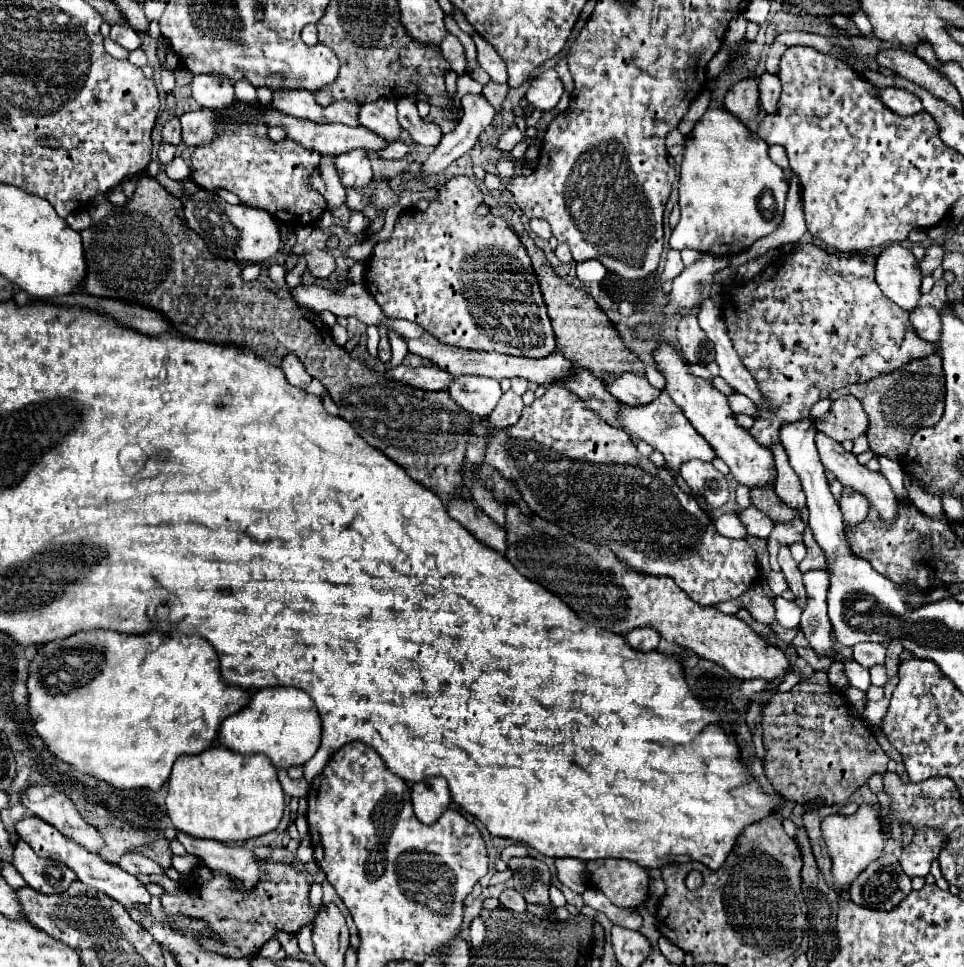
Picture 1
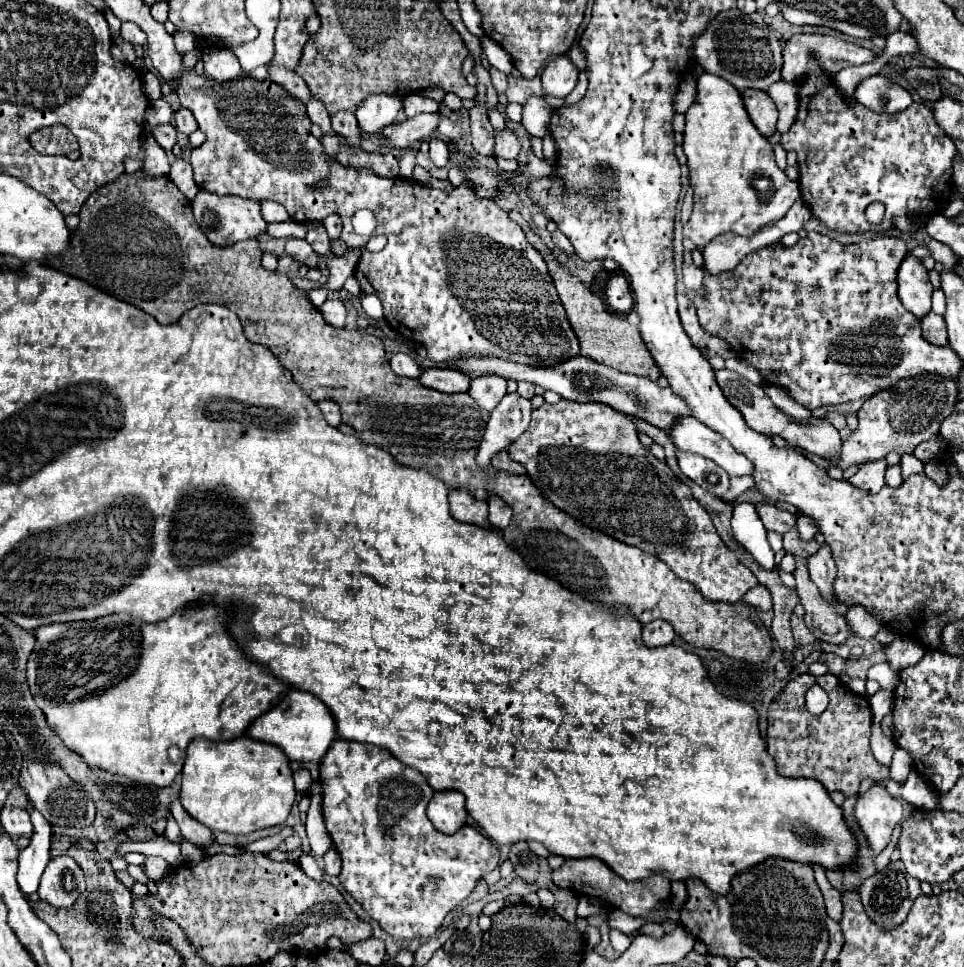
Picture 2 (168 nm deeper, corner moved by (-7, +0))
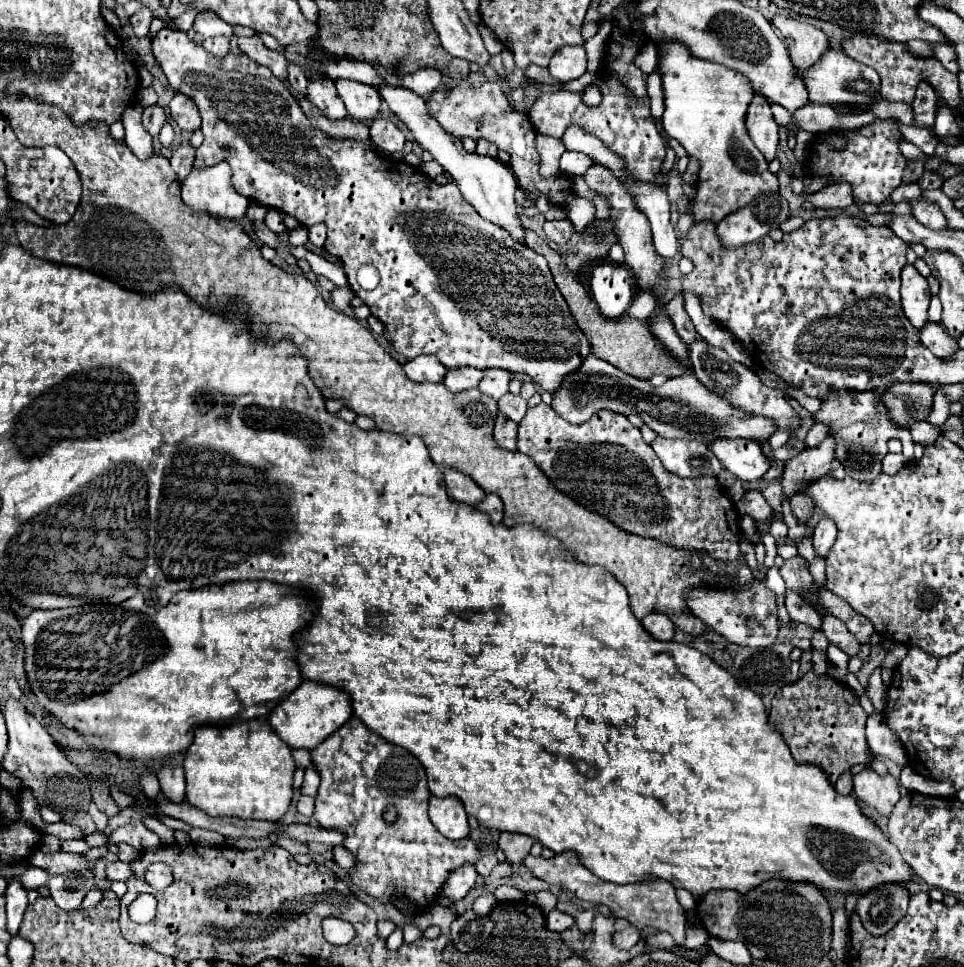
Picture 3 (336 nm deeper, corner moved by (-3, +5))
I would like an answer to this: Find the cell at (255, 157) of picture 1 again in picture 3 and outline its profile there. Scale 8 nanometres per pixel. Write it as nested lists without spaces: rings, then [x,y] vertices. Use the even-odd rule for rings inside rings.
[[[162,27],[152,37],[152,55],[158,61],[158,65],[162,67],[164,75],[168,79],[168,85],[172,89],[176,89],[178,93],[184,93],[186,97],[190,97],[196,103],[196,107],[202,115],[202,127],[200,129],[204,133],[204,143],[196,149],[194,169],[208,169],[208,167],[226,159],[232,167],[232,187],[240,195],[250,197],[254,203],[274,207],[278,211],[286,213],[286,215],[292,215],[302,225],[326,223],[328,237],[326,237],[324,249],[342,259],[344,271],[348,275],[348,285],[352,287],[356,297],[360,297],[370,307],[372,315],[378,317],[384,323],[384,327],[388,331],[388,341],[406,359],[416,357],[416,355],[434,355],[448,369],[456,369],[456,367],[476,367],[476,369],[498,367],[498,369],[506,369],[506,371],[514,371],[514,373],[526,373],[534,383],[542,385],[546,391],[556,391],[562,377],[576,371],[580,367],[580,361],[584,361],[584,357],[590,353],[590,343],[588,343],[586,335],[580,331],[580,327],[576,325],[564,297],[560,295],[560,291],[558,291],[558,287],[552,279],[552,273],[546,265],[546,259],[540,253],[532,251],[528,245],[514,241],[512,235],[504,227],[480,217],[476,213],[476,209],[472,205],[468,205],[468,201],[464,201],[456,183],[438,185],[438,183],[434,183],[434,179],[416,171],[416,167],[410,167],[404,161],[396,161],[396,159],[390,159],[390,157],[384,159],[374,149],[370,149],[366,145],[360,145],[360,143],[354,143],[354,141],[334,141],[332,137],[328,137],[320,129],[314,129],[310,125],[308,117],[304,115],[302,107],[298,105],[298,99],[288,89],[288,85],[284,81],[280,81],[278,77],[272,77],[272,73],[268,73],[268,69],[264,69],[264,65],[256,65],[256,61],[248,59],[246,55],[230,53],[228,57],[222,57],[222,59],[212,57],[210,53],[204,53],[202,45],[196,45],[186,33],[174,31],[170,27]],[[224,145],[232,147],[234,153],[224,157]],[[362,265],[372,265],[380,273],[380,283],[372,291],[362,289],[356,281],[356,273]]]

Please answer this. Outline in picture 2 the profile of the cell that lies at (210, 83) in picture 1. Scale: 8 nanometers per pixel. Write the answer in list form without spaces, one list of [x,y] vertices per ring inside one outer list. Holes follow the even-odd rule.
[[[212,46],[212,50],[204,52],[202,60],[204,60],[204,72],[216,82],[228,82],[242,74],[238,58],[228,48]]]

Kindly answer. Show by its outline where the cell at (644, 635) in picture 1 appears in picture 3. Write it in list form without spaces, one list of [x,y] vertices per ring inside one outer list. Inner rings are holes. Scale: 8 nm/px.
[[[650,613],[650,615],[646,615],[642,619],[642,625],[658,641],[672,641],[672,637],[674,637],[674,625],[672,625],[672,621],[666,615],[662,615],[662,613]]]

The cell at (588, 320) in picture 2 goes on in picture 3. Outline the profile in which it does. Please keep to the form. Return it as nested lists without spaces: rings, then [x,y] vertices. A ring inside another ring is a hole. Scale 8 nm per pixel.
[[[524,229],[526,233],[526,245],[530,249],[534,249],[536,253],[544,255],[546,261],[548,261],[548,267],[554,275],[554,281],[562,293],[562,297],[566,299],[568,307],[570,307],[570,313],[574,315],[578,327],[582,329],[582,333],[588,337],[590,341],[590,347],[592,347],[592,353],[598,357],[598,359],[604,359],[608,363],[612,363],[614,367],[618,367],[620,371],[628,373],[628,375],[634,375],[638,379],[650,379],[654,373],[662,373],[666,377],[674,377],[676,373],[680,373],[680,365],[676,365],[676,361],[672,361],[672,357],[668,357],[660,345],[656,345],[656,339],[652,337],[652,333],[648,333],[648,329],[644,329],[644,321],[638,321],[638,319],[630,319],[628,315],[622,315],[618,319],[606,319],[602,317],[602,313],[598,311],[598,305],[596,301],[588,295],[588,291],[578,283],[576,275],[566,267],[564,259],[560,257],[560,253],[556,253],[544,239],[540,239],[534,231],[530,229]]]

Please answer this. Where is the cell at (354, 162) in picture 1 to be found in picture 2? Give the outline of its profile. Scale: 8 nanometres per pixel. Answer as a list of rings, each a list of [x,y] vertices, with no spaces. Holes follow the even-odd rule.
[[[340,110],[340,114],[330,114],[330,118],[332,118],[332,128],[334,128],[334,132],[342,134],[342,136],[348,140],[346,144],[348,144],[350,148],[360,150],[360,140],[362,140],[362,136],[360,136],[360,128],[358,128],[358,122],[356,122],[354,114],[348,114],[348,112]]]

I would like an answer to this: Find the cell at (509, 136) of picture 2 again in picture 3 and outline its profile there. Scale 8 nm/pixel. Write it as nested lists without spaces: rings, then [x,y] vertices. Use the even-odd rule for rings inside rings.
[[[484,83],[480,87],[452,87],[452,89],[438,89],[426,99],[426,111],[432,115],[448,133],[454,137],[472,137],[472,139],[488,139],[498,149],[510,153],[512,157],[512,173],[516,175],[522,189],[534,193],[544,193],[552,203],[562,205],[566,199],[566,191],[574,189],[574,183],[564,177],[562,173],[552,179],[540,179],[538,175],[538,163],[540,157],[534,149],[534,135],[536,129],[532,129],[532,123],[526,119],[524,113],[514,111],[508,97],[500,89],[498,83]]]

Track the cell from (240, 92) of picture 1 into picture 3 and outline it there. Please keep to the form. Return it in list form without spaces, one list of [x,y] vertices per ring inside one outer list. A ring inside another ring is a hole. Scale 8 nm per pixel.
[[[198,13],[196,15],[196,21],[194,21],[194,31],[202,37],[202,39],[208,39],[210,35],[218,35],[218,37],[226,37],[226,39],[234,39],[234,29],[232,27],[226,27],[226,23],[216,17],[214,13]]]

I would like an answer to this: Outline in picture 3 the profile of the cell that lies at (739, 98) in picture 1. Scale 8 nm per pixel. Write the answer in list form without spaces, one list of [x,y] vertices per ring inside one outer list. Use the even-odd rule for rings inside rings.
[[[756,93],[752,103],[748,105],[746,127],[752,141],[764,153],[764,157],[772,161],[776,157],[776,147],[778,147],[778,125],[774,121],[770,103],[760,93]]]

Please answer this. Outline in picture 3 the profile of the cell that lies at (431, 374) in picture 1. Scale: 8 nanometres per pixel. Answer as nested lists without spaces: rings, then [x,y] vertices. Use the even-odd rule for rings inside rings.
[[[460,367],[460,369],[452,369],[444,375],[444,385],[452,391],[452,393],[458,393],[458,391],[466,391],[466,389],[472,389],[480,383],[480,377],[484,375],[484,371],[480,369],[472,369],[472,367]]]

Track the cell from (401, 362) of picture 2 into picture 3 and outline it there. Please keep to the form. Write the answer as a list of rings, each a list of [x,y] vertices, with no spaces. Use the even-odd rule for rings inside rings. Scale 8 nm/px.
[[[414,357],[402,365],[410,381],[432,381],[440,383],[444,379],[446,367],[436,361],[436,357]]]

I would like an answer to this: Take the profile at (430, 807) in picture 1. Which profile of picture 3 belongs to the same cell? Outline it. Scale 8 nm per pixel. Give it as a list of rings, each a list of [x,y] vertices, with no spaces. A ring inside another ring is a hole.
[[[454,795],[430,797],[428,815],[434,827],[448,839],[464,839],[470,833],[464,805]]]

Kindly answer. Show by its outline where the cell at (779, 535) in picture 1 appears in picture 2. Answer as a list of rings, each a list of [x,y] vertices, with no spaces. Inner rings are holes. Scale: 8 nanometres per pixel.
[[[758,500],[754,506],[756,506],[766,530],[774,530],[778,534],[786,534],[792,526],[796,526],[796,516],[792,516],[786,510],[776,508],[776,504],[772,504],[768,500]]]

